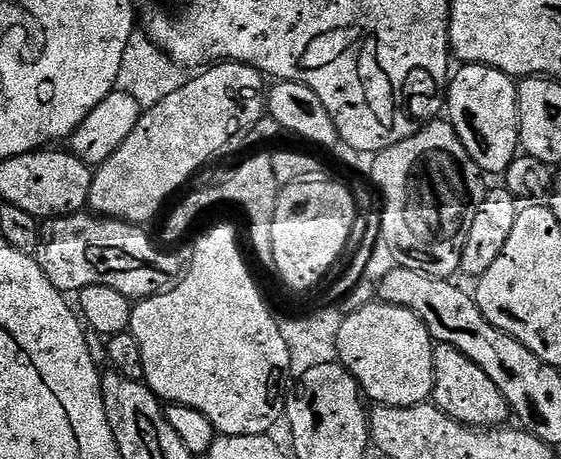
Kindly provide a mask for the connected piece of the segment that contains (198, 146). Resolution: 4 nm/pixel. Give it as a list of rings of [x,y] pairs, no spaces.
[[[220,62],[212,65],[210,68],[204,69],[202,72],[191,76],[183,88],[177,88],[171,96],[166,96],[159,104],[151,109],[144,109],[139,116],[139,123],[137,128],[133,128],[133,132],[129,132],[129,140],[125,140],[125,144],[121,144],[121,148],[117,148],[117,152],[113,152],[113,156],[109,156],[109,160],[105,160],[94,171],[94,178],[92,186],[89,188],[89,194],[86,205],[90,207],[96,215],[106,216],[116,219],[120,222],[129,222],[132,224],[147,224],[151,217],[158,212],[163,206],[163,201],[174,192],[178,186],[183,186],[207,161],[210,160],[214,154],[219,154],[231,142],[231,137],[240,130],[246,131],[248,128],[254,126],[256,122],[265,114],[265,83],[264,75],[260,74],[258,70],[254,70],[252,66],[246,66],[240,62]]]

